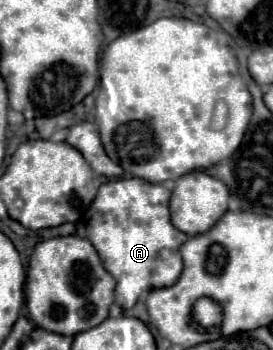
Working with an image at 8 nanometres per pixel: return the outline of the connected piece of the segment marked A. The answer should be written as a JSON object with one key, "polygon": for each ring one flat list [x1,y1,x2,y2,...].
{"polygon":[[116,178,104,182,92,206,84,214,84,238,96,246,104,268,116,280,116,304,130,310,140,294,152,288,168,288,182,274,180,246,188,236,176,230,168,214,170,190,164,186,146,184,140,178]]}

